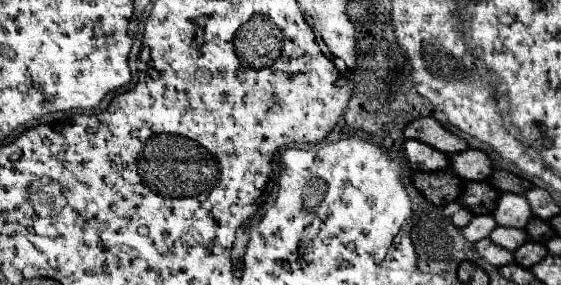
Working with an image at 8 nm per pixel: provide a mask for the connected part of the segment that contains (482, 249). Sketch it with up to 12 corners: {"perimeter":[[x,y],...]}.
{"perimeter":[[489,238],[479,240],[475,250],[493,266],[513,262],[513,254],[495,246]]}

